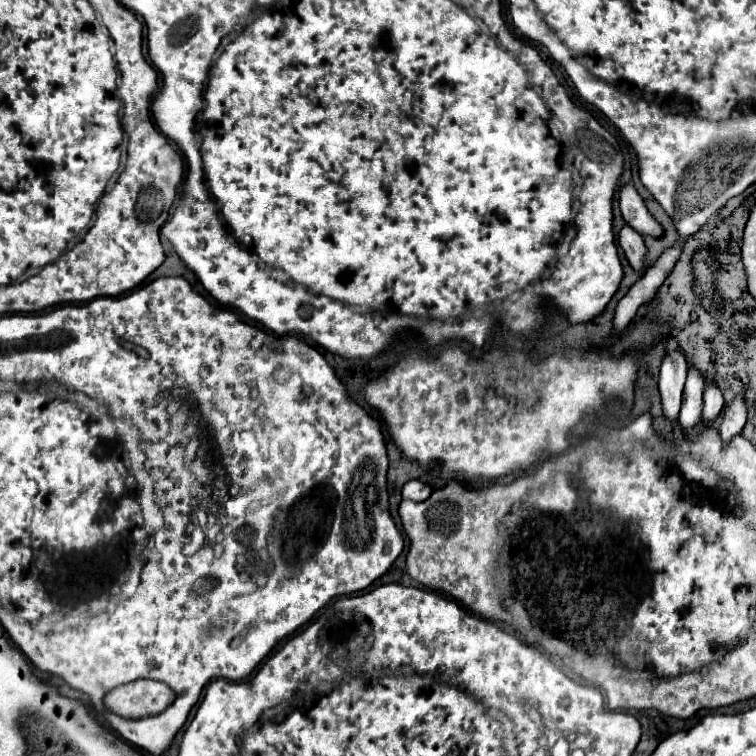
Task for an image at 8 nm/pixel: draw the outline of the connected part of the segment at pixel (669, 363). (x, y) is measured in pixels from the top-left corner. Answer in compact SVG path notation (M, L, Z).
M668 340L668 354L660 366L658 390L660 390L664 418L670 422L678 420L686 374L688 374L688 364L686 364L684 356L680 354L680 348L676 346L676 342Z

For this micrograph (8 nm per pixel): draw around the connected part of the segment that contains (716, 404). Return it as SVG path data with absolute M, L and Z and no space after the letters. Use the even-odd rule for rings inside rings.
M716 384L708 386L704 390L704 412L702 412L702 422L704 424L710 424L714 422L714 418L722 412L724 408L724 398L722 398L722 392Z

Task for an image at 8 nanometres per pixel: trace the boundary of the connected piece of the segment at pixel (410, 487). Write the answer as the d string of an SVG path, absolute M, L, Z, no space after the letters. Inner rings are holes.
M410 480L402 488L402 498L412 500L412 502L424 502L432 494L432 488L424 484L422 480Z

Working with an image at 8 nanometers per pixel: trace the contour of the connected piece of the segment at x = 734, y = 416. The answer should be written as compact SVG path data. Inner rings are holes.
M738 396L724 408L724 418L722 418L722 426L720 426L722 442L728 444L734 436L738 436L742 432L744 424L746 424L746 406L744 406L744 400Z

